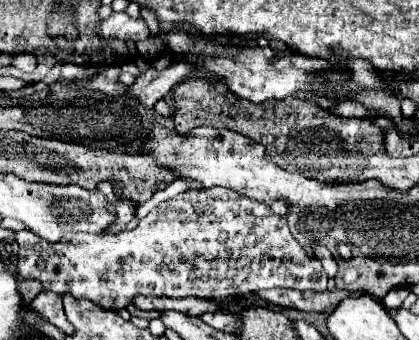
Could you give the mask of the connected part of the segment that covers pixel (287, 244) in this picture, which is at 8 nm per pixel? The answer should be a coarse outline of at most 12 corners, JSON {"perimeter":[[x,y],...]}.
{"perimeter":[[202,188],[120,234],[16,232],[18,274],[134,296],[327,289],[284,200]]}

